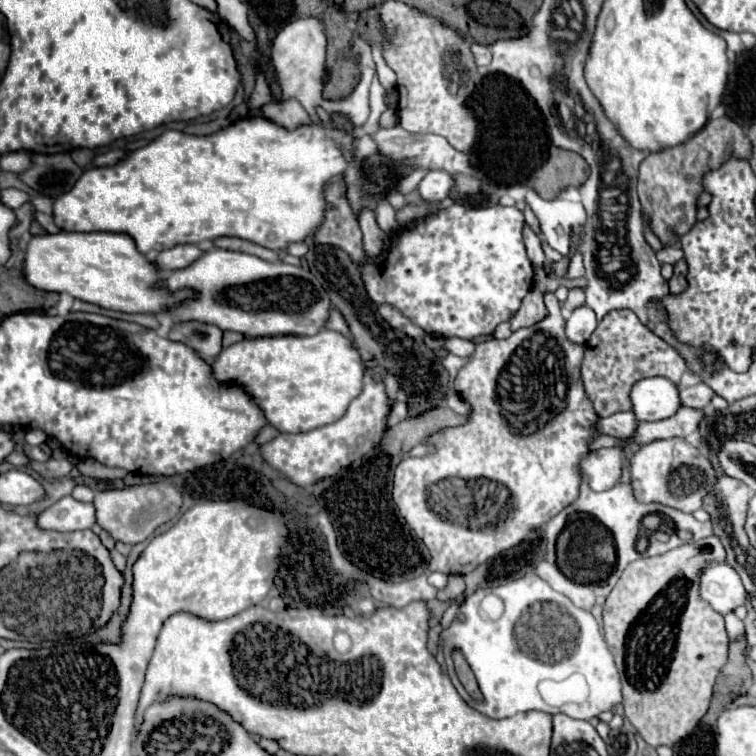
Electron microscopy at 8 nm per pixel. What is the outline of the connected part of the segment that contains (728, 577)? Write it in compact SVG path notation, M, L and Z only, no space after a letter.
M729 563L709 565L701 573L701 597L717 613L727 615L745 603L745 587Z

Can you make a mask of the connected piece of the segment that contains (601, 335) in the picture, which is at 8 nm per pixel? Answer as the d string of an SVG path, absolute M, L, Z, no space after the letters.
M615 309L603 317L589 341L585 343L585 357L581 365L581 381L587 397L591 399L595 413L607 417L617 411L629 411L631 403L625 401L625 395L631 391L631 385L643 377L667 377L679 385L681 375L687 371L685 359L667 345L661 337L651 333L631 309Z

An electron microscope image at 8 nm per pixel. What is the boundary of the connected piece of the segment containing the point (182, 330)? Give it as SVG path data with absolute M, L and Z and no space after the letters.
M197 321L175 325L169 331L169 339L191 347L205 363L213 363L223 349L223 331L215 325L203 325Z

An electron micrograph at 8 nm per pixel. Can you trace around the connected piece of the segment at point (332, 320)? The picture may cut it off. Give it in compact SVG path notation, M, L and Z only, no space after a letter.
M335 307L329 309L329 319L327 319L327 323L325 323L325 329L339 331L341 335L345 335L345 337L351 339L351 331L347 329L347 321L343 321L343 315L341 315Z

